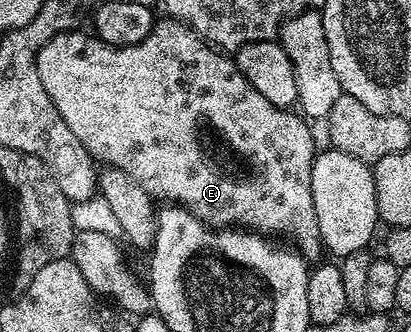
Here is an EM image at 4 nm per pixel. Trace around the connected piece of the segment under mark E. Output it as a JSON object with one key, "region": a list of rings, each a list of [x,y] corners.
{"region":[[[158,20],[147,37],[134,45],[118,47],[100,41],[96,35],[90,35],[88,32],[85,34],[70,31],[55,35],[37,52],[37,70],[39,80],[43,83],[43,91],[51,95],[51,103],[55,103],[59,115],[63,115],[63,123],[67,123],[67,127],[75,131],[75,139],[79,139],[79,143],[87,147],[94,162],[119,171],[127,171],[127,175],[131,175],[131,179],[135,179],[135,183],[139,183],[139,187],[143,187],[150,197],[158,202],[176,203],[210,227],[240,227],[242,230],[262,235],[289,233],[296,252],[300,253],[306,262],[320,262],[323,246],[319,235],[319,219],[315,219],[315,199],[311,199],[311,167],[317,158],[319,145],[313,142],[313,133],[309,130],[310,122],[292,108],[280,109],[275,107],[275,103],[267,103],[267,99],[263,99],[263,95],[259,95],[259,91],[255,91],[255,87],[247,83],[236,60],[210,45],[194,29],[188,29],[182,21],[164,20]]]}

